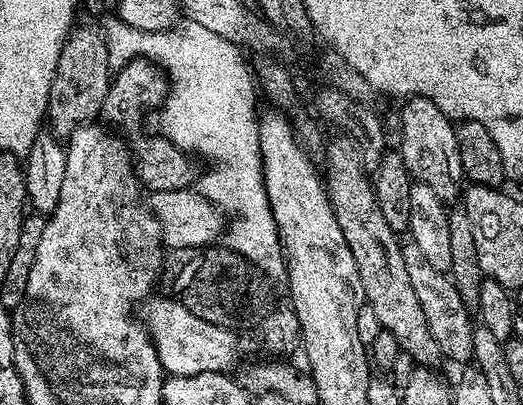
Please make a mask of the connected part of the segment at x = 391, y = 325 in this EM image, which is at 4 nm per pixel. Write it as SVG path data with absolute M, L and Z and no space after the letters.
M336 134L326 148L327 144L323 149L322 179L328 189L328 201L334 210L334 218L338 218L338 226L342 226L342 234L346 234L346 246L350 246L350 254L354 254L364 298L374 310L377 325L394 334L400 350L410 354L417 365L436 366L442 360L440 347L438 342L434 342L434 334L430 334L422 306L418 306L418 294L414 294L414 286L410 286L401 237L390 230L382 214L382 206L378 206L373 181L369 173L368 176L364 173L361 149L347 134Z

